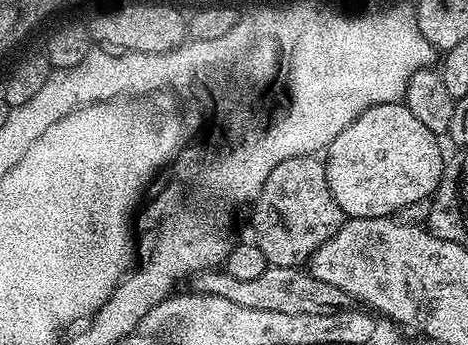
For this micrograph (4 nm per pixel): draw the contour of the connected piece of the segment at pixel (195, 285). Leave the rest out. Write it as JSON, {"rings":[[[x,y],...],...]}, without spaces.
{"rings":[[[268,266],[256,279],[240,281],[226,270],[206,268],[204,272],[194,273],[190,277],[189,288],[193,292],[229,298],[229,302],[237,302],[237,306],[249,306],[249,310],[269,310],[277,314],[333,314],[336,310],[350,309],[353,304],[351,296],[345,294],[345,290],[332,286],[329,282],[321,282],[321,278],[312,276],[310,271],[302,267]]]}

